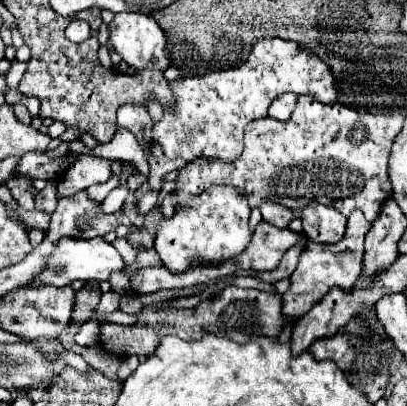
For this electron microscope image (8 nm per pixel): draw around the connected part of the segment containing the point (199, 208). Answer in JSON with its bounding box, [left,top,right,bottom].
[154,186,252,272]

